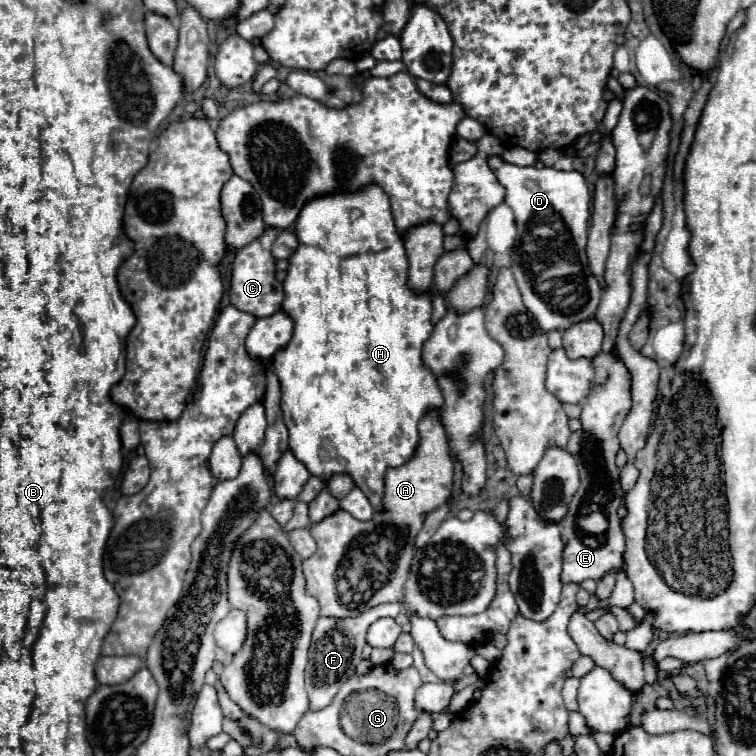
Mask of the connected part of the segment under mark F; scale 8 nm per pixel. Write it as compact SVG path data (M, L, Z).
M383 603L377 607L371 607L357 617L345 617L345 619L335 619L335 617L319 617L315 629L313 629L313 641L309 649L309 665L307 665L307 693L311 701L311 711L327 707L333 697L337 695L339 687L355 673L357 663L363 659L361 651L365 647L365 633L369 625L381 617L397 617L401 611L401 603Z

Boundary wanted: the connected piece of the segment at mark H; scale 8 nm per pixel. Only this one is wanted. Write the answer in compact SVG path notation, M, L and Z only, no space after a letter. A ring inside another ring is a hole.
M369 185L355 195L327 195L327 199L311 199L311 203L307 203L307 207L303 207L303 211L299 213L299 219L295 223L295 233L299 237L299 247L289 257L287 279L283 283L285 287L283 313L293 319L295 329L293 329L291 343L285 349L281 349L273 361L273 371L281 385L281 411L283 411L285 425L289 429L289 449L295 455L295 459L301 461L307 467L307 471L315 477L331 479L331 475L335 473L347 473L355 481L355 485L367 495L373 509L385 511L383 507L385 471L391 467L401 467L415 455L415 449L419 445L419 429L417 429L419 419L429 411L443 409L443 395L435 381L435 375L423 369L423 361L421 361L421 347L433 331L433 325L429 321L431 299L427 293L417 295L407 287L407 257L403 249L403 239L395 229L389 199L377 185ZM323 441L329 441L329 445L335 447L331 449L331 455L325 455Z

